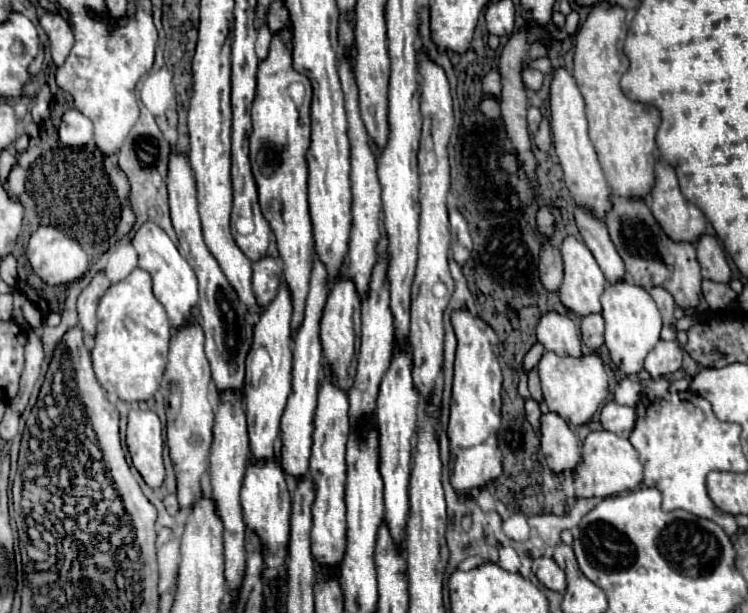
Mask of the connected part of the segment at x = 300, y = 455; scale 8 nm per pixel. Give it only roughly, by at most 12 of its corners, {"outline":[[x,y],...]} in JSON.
{"outline":[[316,256],[292,342],[282,466],[308,474],[328,268]]}

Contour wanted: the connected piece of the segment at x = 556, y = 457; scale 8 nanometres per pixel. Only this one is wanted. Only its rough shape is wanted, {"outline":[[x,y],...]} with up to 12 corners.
{"outline":[[556,412],[540,416],[542,452],[554,472],[574,470],[580,448]]}

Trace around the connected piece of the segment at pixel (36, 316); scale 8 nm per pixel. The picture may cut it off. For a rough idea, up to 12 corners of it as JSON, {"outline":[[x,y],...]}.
{"outline":[[30,302],[22,306],[26,322],[32,328],[42,324],[38,308]]}

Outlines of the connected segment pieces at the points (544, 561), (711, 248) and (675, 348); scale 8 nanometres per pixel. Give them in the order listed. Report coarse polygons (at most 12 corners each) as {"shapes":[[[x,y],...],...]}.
{"shapes":[[[536,558],[532,572],[554,592],[566,592],[564,570],[552,558]],[[718,238],[696,240],[702,276],[728,282],[732,272]],[[660,340],[644,360],[652,378],[682,368],[682,348]]]}

